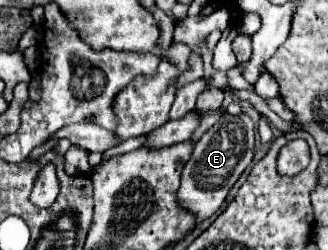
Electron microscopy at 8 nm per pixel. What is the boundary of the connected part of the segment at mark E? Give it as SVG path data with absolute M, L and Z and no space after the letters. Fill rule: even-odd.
M224 114L194 146L192 158L182 170L182 184L178 190L180 204L198 216L198 222L212 216L226 200L230 188L252 162L254 156L254 122L246 114Z

